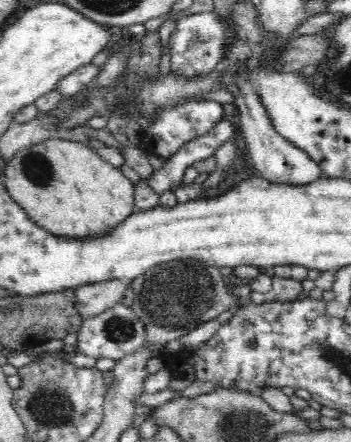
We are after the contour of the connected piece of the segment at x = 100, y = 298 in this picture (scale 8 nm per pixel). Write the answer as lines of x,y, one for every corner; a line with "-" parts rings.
114,279
76,287
74,307
83,320
96,317
120,303
129,284
128,281

